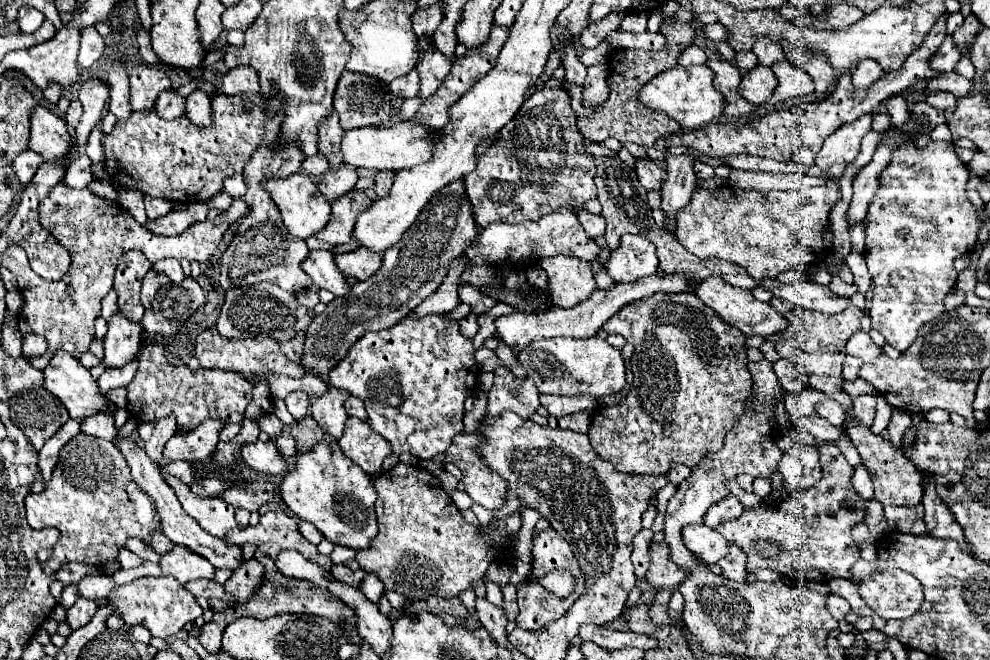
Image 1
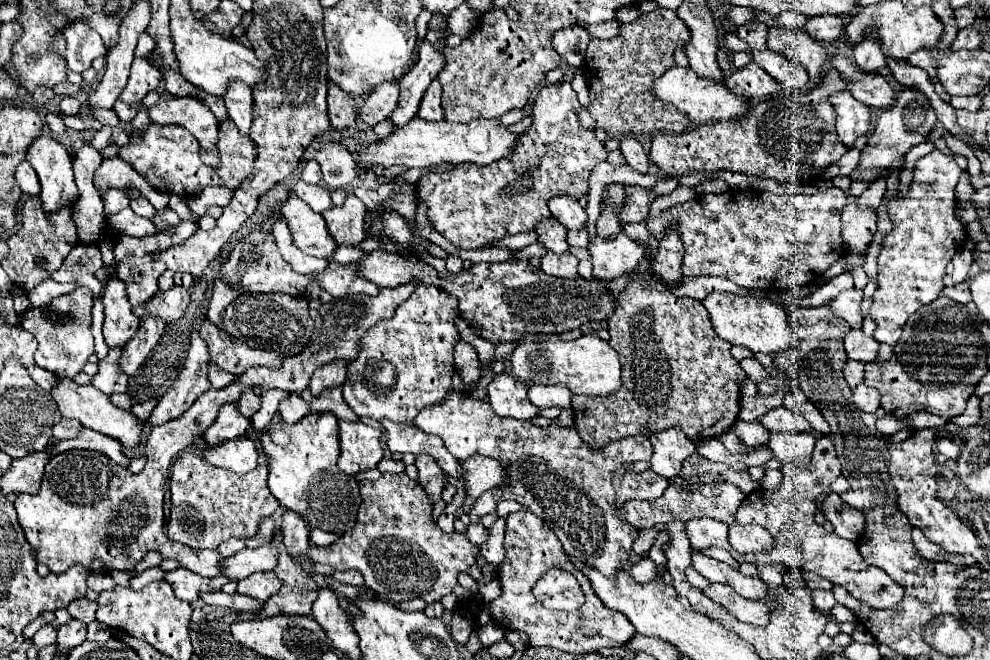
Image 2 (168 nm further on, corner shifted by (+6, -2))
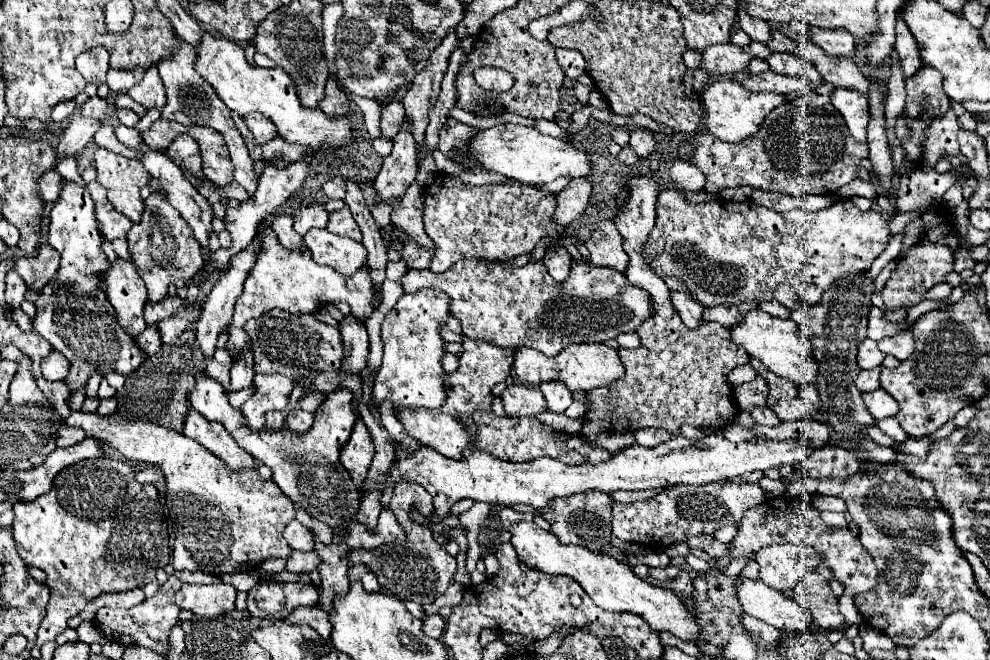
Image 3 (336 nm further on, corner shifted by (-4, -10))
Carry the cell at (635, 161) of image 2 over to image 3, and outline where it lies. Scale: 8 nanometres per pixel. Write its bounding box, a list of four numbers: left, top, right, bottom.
[630,128,656,158]

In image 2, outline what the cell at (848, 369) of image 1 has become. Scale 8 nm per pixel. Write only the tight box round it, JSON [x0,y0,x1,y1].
[842,360,864,386]

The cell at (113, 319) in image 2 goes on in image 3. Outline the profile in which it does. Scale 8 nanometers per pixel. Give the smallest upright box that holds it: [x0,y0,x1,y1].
[104,258,146,336]

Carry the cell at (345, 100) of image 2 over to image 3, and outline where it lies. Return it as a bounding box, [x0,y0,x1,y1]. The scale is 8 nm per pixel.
[320,80,350,118]

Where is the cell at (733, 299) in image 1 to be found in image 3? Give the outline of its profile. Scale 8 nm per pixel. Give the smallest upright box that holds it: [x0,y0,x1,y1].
[730,310,818,386]

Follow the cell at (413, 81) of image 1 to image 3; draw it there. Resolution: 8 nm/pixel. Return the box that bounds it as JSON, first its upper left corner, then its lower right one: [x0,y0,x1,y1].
[380,100,404,138]

